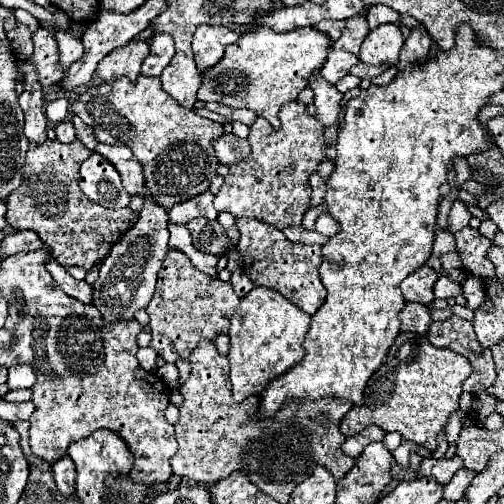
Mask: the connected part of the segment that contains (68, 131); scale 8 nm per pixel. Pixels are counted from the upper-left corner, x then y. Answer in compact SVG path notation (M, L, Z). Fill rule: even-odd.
M62 121L56 125L56 137L62 141L62 143L70 143L76 139L76 133L74 133L74 125L70 121Z

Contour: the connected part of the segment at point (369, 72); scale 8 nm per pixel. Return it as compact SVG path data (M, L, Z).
M358 63L350 69L350 75L356 75L360 79L372 79L378 77L380 73L384 73L388 67L386 65L368 65L368 63Z

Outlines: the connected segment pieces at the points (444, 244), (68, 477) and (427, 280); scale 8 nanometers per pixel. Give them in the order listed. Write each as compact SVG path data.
M438 231L436 235L436 243L434 243L434 253L448 253L448 251L456 251L456 241L454 241L454 235L452 233L446 233L446 231Z
M64 457L60 461L56 461L52 465L54 471L54 479L56 479L56 487L64 497L74 495L76 491L76 471L74 471L74 463L70 457Z
M428 265L420 267L418 271L414 271L412 275L408 275L400 289L404 293L406 301L414 301L414 303L422 303L422 305L430 305L430 301L434 299L432 287L438 279L438 273L434 269L430 269Z

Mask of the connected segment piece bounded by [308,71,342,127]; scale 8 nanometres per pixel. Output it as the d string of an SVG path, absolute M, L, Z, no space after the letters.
M314 71L312 79L308 81L308 87L314 91L316 99L314 105L318 109L316 119L324 125L330 127L334 123L340 123L338 113L340 113L340 99L342 93L338 89L334 89L334 85L330 85L326 79L322 79L322 75L318 75L320 71Z

